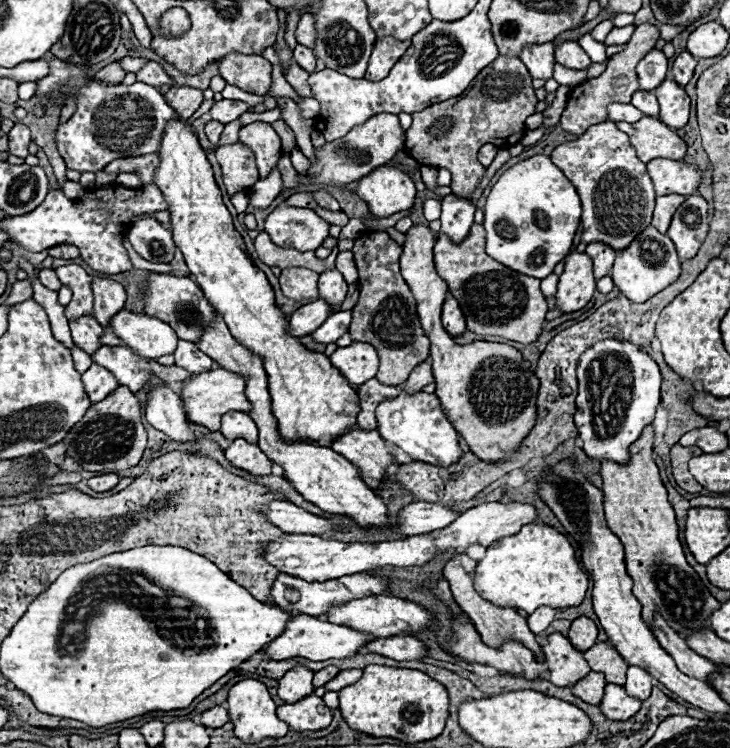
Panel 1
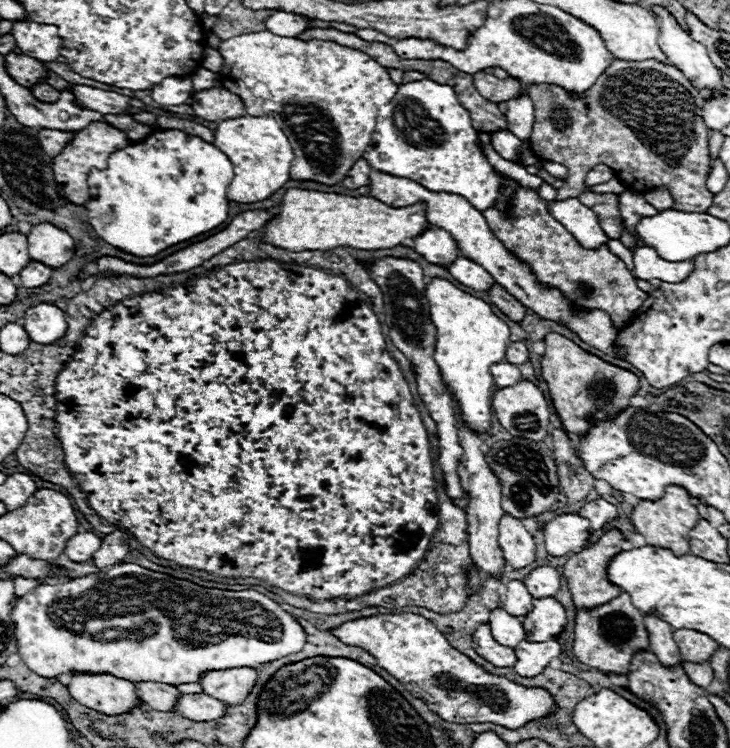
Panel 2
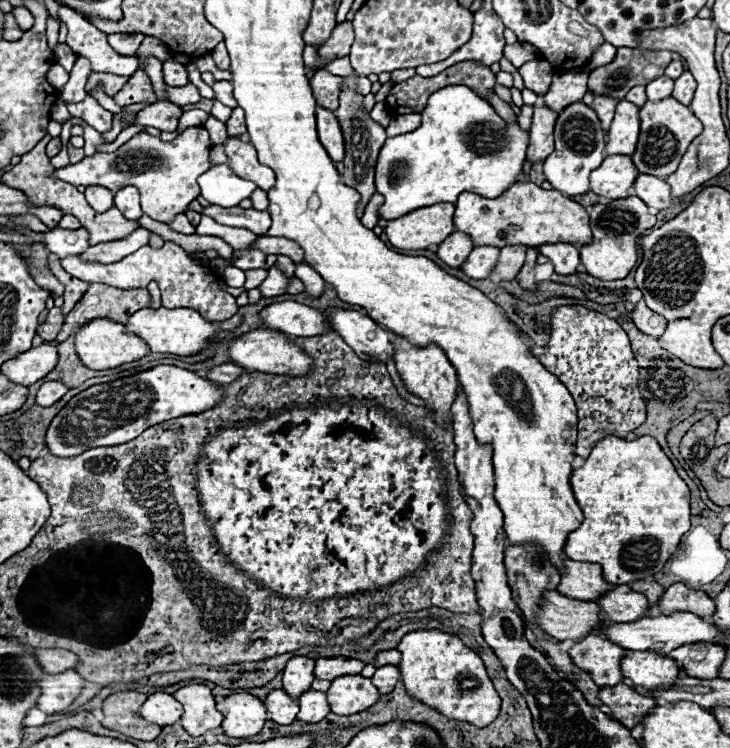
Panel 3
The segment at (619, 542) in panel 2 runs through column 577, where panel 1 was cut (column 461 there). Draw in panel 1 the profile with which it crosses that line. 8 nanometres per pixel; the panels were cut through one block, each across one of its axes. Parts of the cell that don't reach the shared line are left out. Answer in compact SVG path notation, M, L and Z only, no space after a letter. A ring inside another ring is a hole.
M458 554L456 558L452 558L452 560L446 562L446 566L444 566L444 578L450 582L450 590L452 590L452 596L454 596L456 604L470 616L470 620L472 620L472 624L476 626L476 630L480 632L482 640L484 640L488 646L492 646L492 648L500 648L508 638L512 638L512 640L522 642L524 646L528 646L528 648L536 654L536 660L538 660L538 662L544 662L542 648L540 648L540 644L536 642L536 636L530 632L526 618L524 618L518 610L502 608L502 606L496 606L496 604L488 602L486 598L482 598L482 596L474 590L474 570L476 570L476 562L474 562L472 558L468 558L466 554Z

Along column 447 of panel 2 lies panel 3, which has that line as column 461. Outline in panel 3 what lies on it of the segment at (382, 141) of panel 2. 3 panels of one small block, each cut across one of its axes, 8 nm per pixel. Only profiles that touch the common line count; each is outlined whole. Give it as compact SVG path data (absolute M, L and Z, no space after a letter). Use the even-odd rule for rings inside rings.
M446 86L436 90L426 108L422 110L422 122L416 130L388 138L380 150L376 164L376 190L384 194L386 202L380 206L380 218L394 220L416 208L424 208L436 202L456 202L460 192L482 194L484 198L498 198L508 186L512 186L522 174L522 164L528 150L528 132L518 122L504 122L494 108L480 98L468 86Z

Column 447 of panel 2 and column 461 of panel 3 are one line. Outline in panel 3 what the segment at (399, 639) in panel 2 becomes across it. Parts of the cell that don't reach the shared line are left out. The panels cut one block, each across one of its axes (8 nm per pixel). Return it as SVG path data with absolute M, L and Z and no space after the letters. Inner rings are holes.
M416 630L400 640L398 650L402 652L402 662L398 666L404 686L416 700L438 708L452 720L470 722L478 728L496 720L502 700L488 678L482 658L456 634L444 630Z

